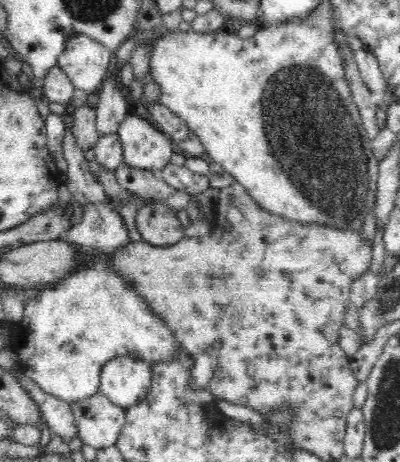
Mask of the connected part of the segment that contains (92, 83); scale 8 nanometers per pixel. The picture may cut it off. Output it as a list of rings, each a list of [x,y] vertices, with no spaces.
[[[83,34],[67,39],[65,44],[58,66],[77,89],[88,93],[97,91],[114,64],[114,52]]]

